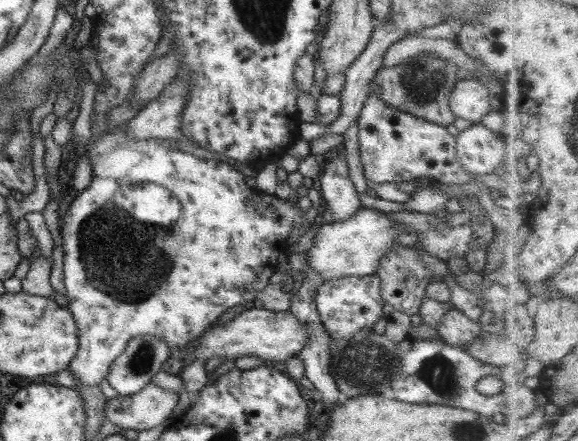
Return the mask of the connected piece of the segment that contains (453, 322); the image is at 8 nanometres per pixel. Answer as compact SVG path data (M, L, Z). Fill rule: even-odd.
M450 309L436 324L436 333L448 345L464 347L478 334L489 322L478 322L466 318L462 312Z

